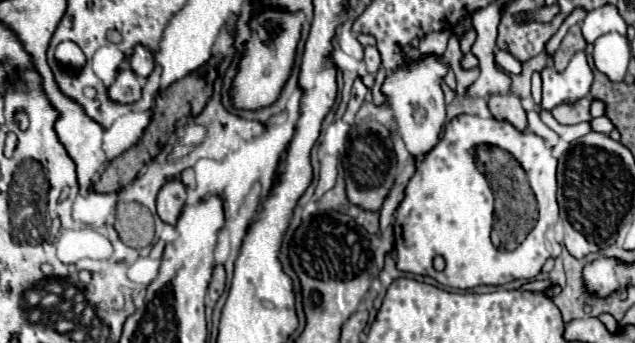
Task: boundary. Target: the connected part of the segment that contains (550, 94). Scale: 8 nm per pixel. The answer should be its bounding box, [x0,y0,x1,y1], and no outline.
[542,53,594,111]

